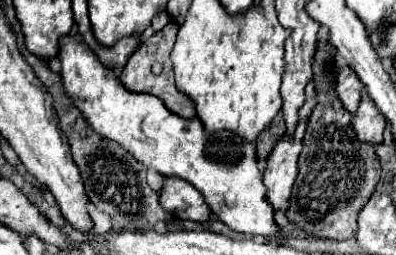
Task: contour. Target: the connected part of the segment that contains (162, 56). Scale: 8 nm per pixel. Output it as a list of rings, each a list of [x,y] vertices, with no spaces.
[[[168,23],[162,31],[150,35],[148,39],[144,39],[138,49],[130,55],[126,67],[122,69],[120,73],[120,81],[124,83],[124,87],[128,91],[138,91],[138,93],[150,93],[150,95],[156,95],[164,101],[166,109],[180,115],[180,117],[194,117],[196,111],[192,107],[192,101],[188,97],[184,97],[178,89],[176,89],[176,83],[174,83],[174,69],[172,69],[172,63],[170,63],[170,51],[172,51],[172,45],[176,41],[176,31],[178,31],[178,25],[176,23]]]

